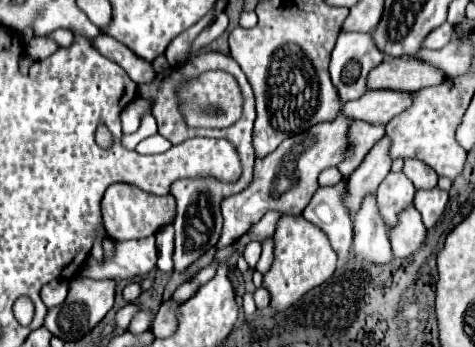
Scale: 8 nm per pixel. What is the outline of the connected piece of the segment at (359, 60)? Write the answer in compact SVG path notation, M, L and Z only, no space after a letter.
M342 30L338 40L336 40L336 46L332 50L332 58L330 58L330 76L332 76L334 86L338 88L340 100L348 102L348 100L356 100L362 94L366 94L368 92L366 76L382 60L384 60L384 54L374 46L372 32L370 34L360 34L360 32L346 32L346 30Z

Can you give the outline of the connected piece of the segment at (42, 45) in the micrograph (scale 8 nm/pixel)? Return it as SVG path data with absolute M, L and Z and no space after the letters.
M32 38L26 46L26 52L34 58L34 60L44 60L48 56L52 56L60 46L52 40L52 38Z

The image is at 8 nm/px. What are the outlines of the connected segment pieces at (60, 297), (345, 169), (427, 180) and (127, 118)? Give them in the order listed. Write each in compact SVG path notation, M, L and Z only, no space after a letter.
M52 280L40 292L40 296L48 308L62 304L66 300L66 294L68 294L68 282L66 280Z
M366 122L350 124L350 134L348 134L350 146L346 150L346 158L338 164L342 176L350 176L382 136L384 136L384 126L372 126Z
M404 160L402 172L412 180L416 188L422 188L422 190L430 190L438 182L438 174L420 160Z
M134 98L134 102L130 102L130 106L126 106L126 108L122 110L122 118L120 118L120 122L122 122L122 132L124 132L124 134L134 132L136 126L138 126L138 122L140 122L140 116L142 116L144 112L148 112L148 110L150 110L150 104L148 104L144 98Z

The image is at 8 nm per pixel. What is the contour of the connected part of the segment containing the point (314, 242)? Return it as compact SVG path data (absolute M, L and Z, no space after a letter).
M282 216L274 232L274 264L268 274L264 274L264 288L272 294L270 306L274 310L284 310L296 300L300 300L308 290L326 282L336 270L336 252L330 240L318 226L310 224L302 216Z

